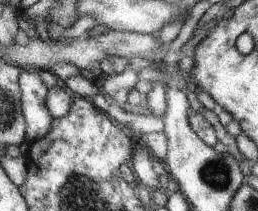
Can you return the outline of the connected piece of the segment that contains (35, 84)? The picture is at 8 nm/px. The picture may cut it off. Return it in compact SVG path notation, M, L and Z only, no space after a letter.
M22 70L19 76L20 108L25 120L25 138L29 142L38 140L40 136L46 136L52 128L52 114L46 108L46 96L48 86L42 82L39 70Z

